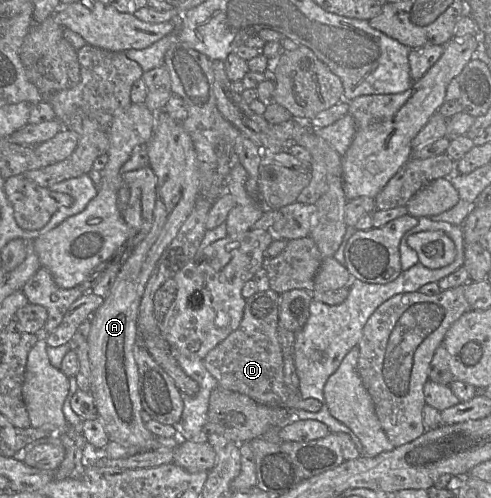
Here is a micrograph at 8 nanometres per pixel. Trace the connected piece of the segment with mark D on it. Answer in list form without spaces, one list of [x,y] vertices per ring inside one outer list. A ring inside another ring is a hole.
[[[272,289],[258,291],[247,298],[238,328],[204,358],[207,370],[220,387],[244,394],[260,404],[276,407],[286,402],[288,391],[278,338],[279,306],[280,294]]]

